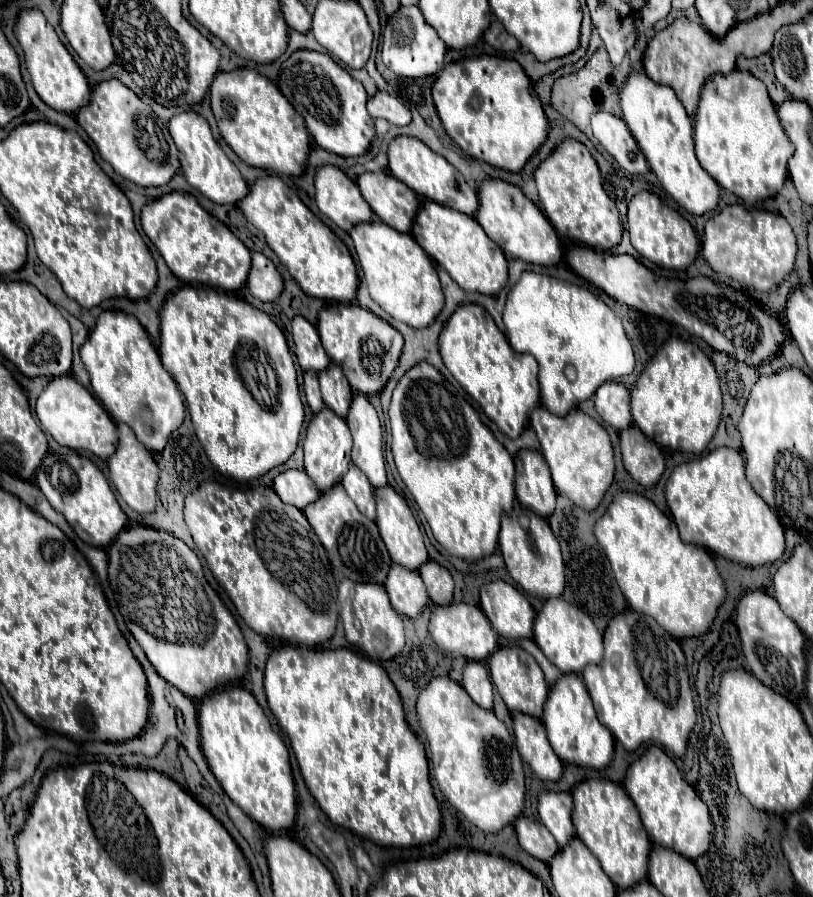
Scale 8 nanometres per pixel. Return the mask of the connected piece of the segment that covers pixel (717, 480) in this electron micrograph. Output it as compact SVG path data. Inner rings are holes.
M718 447L696 461L676 465L666 483L666 501L688 545L704 547L744 567L774 563L784 553L784 529L776 513L746 481L744 459L736 449Z

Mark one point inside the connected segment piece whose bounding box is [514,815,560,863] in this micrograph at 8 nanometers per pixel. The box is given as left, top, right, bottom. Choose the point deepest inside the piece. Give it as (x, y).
(534, 838)

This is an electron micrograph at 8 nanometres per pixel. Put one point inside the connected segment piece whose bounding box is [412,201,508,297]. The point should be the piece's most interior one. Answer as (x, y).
(458, 243)

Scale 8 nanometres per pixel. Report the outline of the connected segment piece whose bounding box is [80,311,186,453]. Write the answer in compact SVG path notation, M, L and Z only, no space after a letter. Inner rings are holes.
M104 311L96 327L80 349L82 361L90 373L90 385L98 401L116 423L126 423L138 441L150 451L162 451L170 433L184 421L184 399L174 379L160 363L160 357L136 317L122 311Z

